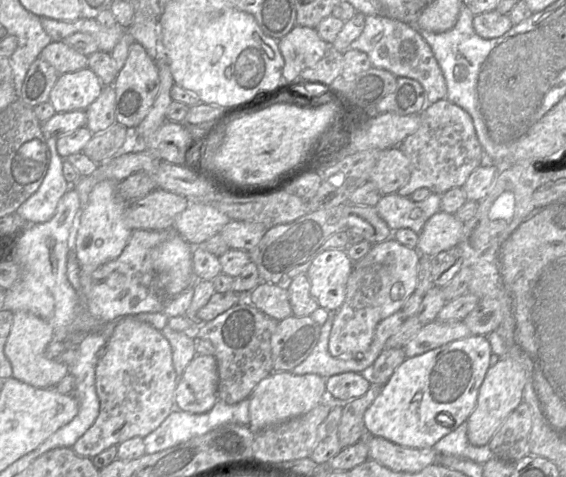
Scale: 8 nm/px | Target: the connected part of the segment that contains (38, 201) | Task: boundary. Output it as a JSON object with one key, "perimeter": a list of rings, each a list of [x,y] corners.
{"perimeter":[[[46,138],[50,150],[50,160],[44,179],[38,190],[16,211],[28,224],[49,221],[55,214],[60,198],[71,185],[63,176],[64,159],[58,154],[56,138]]]}

